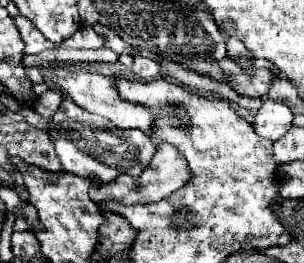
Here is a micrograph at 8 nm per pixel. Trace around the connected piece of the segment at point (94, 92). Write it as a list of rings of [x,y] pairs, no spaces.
[[[45,67],[45,85],[51,91],[59,91],[63,97],[69,97],[81,109],[113,121],[113,125],[117,129],[141,129],[143,133],[151,133],[151,127],[153,127],[151,113],[141,105],[129,105],[127,101],[121,101],[121,97],[117,97],[117,91],[113,89],[111,77],[99,75],[99,73],[89,73],[89,71],[71,71],[71,69],[63,71],[63,69]]]

